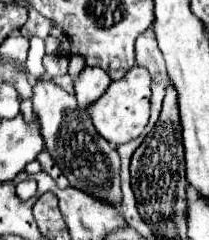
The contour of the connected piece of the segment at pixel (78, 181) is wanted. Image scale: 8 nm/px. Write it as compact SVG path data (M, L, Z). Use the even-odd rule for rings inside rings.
M49 76L39 78L33 84L33 110L41 122L41 134L47 142L47 152L57 162L65 178L71 186L101 198L111 204L119 204L121 188L119 188L119 156L111 144L97 134L87 112L77 108L75 96L61 90L51 82Z

